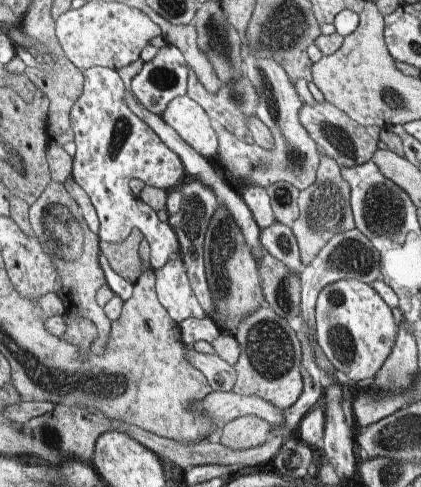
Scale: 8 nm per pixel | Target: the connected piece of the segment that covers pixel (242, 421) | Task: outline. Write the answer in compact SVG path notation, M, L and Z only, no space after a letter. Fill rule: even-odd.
M245 415L226 423L217 441L232 450L246 450L266 443L272 432L273 427L268 422Z

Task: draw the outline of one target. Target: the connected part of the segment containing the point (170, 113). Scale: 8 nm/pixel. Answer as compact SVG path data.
M187 95L174 98L161 115L164 123L176 130L181 140L206 159L217 154L215 124L206 112Z

